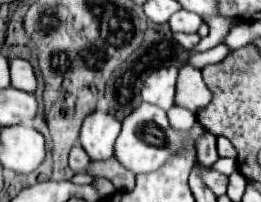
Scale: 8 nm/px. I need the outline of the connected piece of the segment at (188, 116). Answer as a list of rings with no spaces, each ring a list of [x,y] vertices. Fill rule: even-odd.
[[[174,106],[174,108],[168,112],[168,120],[170,120],[170,124],[172,124],[176,130],[188,130],[188,128],[194,124],[196,116],[194,116],[190,110],[186,110],[186,108]]]

